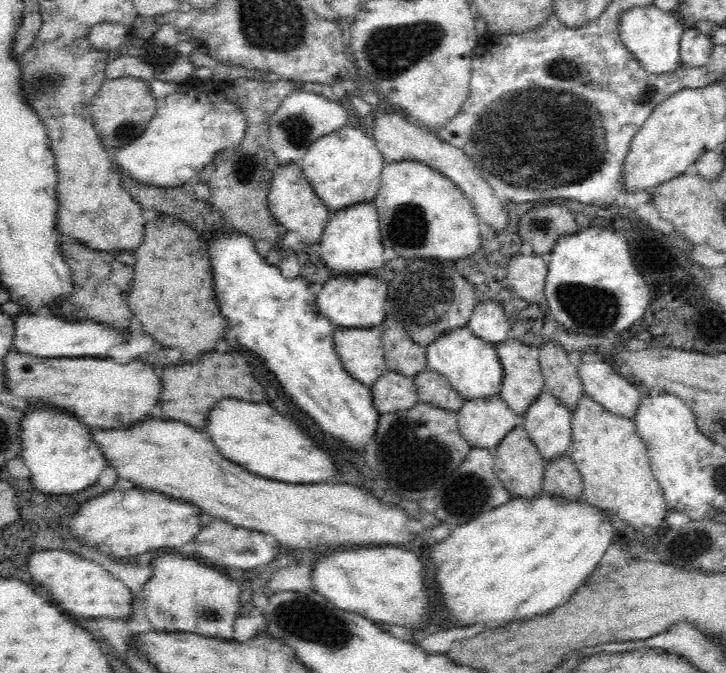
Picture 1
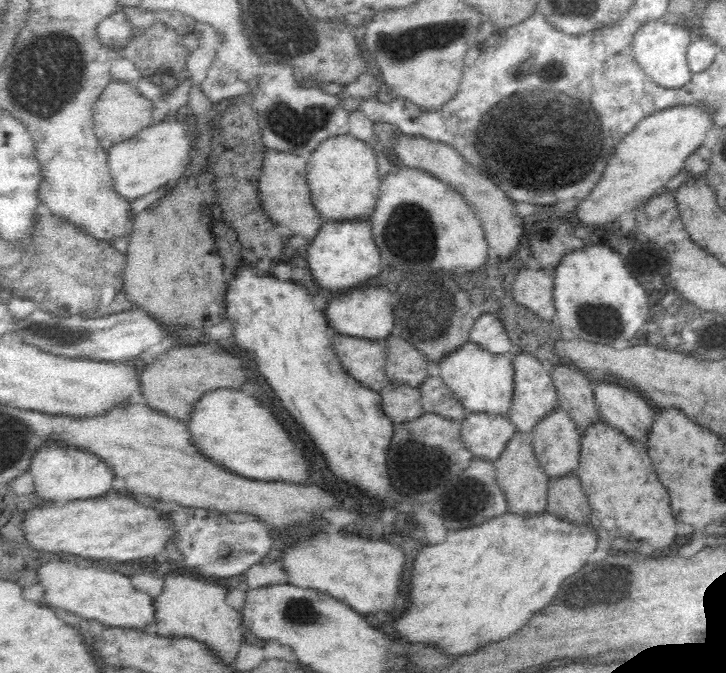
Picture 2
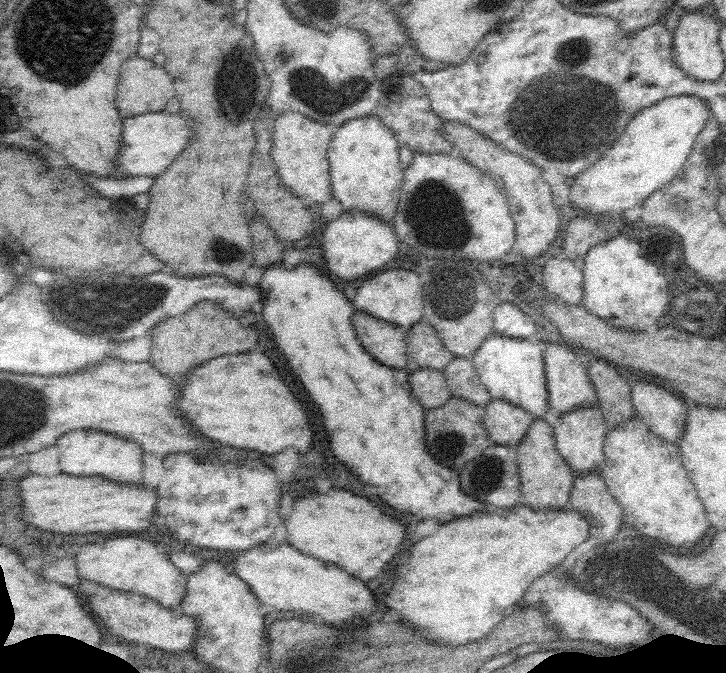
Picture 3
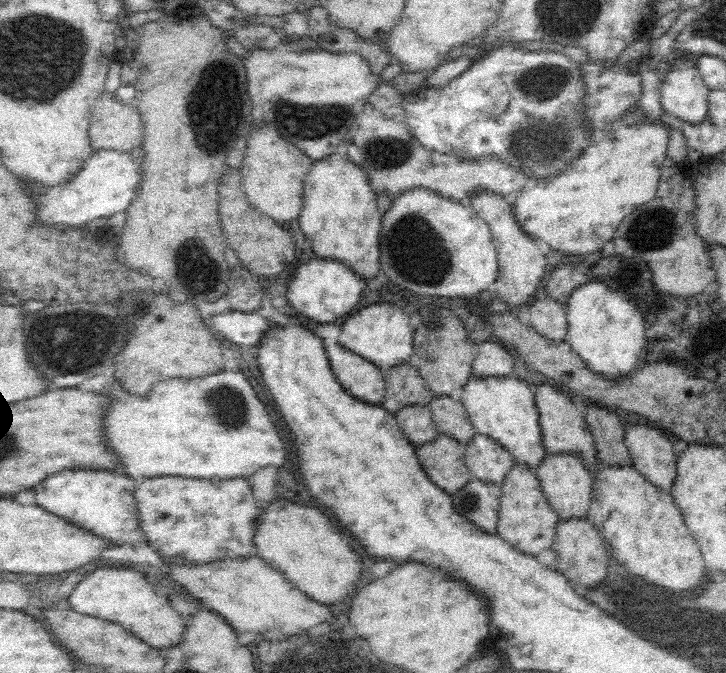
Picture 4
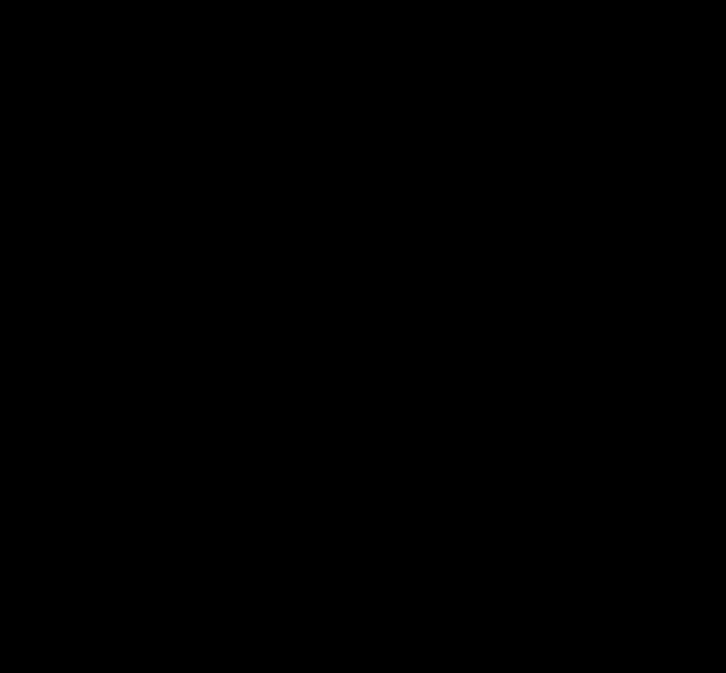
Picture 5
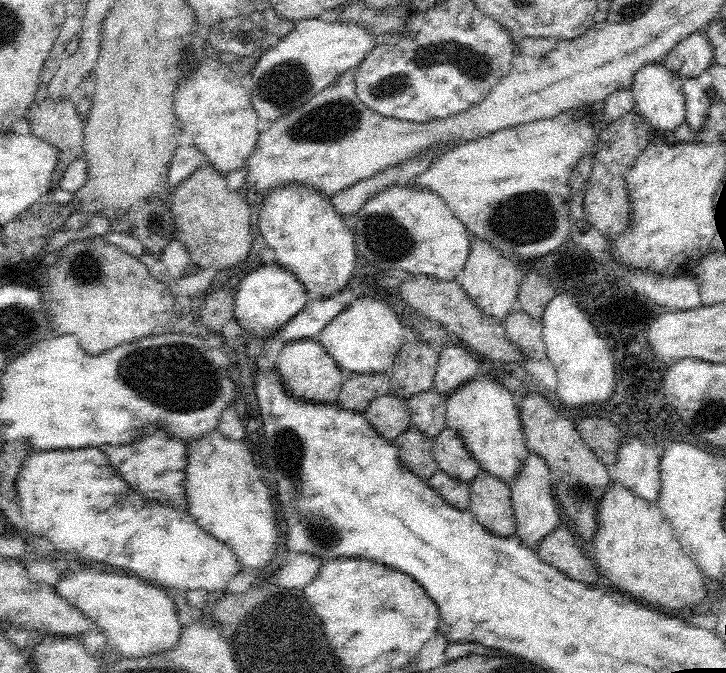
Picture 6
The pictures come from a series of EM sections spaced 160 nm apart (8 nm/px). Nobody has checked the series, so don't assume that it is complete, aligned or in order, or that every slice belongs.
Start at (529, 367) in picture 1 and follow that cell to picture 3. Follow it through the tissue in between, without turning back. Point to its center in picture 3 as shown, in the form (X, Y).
(569, 384)

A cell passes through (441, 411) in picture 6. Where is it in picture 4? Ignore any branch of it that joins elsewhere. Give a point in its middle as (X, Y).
(452, 420)

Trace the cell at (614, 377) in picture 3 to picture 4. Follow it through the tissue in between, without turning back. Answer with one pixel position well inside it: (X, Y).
(613, 452)

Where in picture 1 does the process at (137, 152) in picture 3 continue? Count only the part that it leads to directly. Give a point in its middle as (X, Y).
(187, 130)

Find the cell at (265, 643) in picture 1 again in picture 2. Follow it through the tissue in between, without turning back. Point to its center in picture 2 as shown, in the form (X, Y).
(181, 661)

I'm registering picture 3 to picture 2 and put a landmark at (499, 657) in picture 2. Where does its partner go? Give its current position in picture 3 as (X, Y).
(516, 632)

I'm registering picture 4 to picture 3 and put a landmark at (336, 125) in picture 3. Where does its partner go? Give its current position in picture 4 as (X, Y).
(312, 153)

